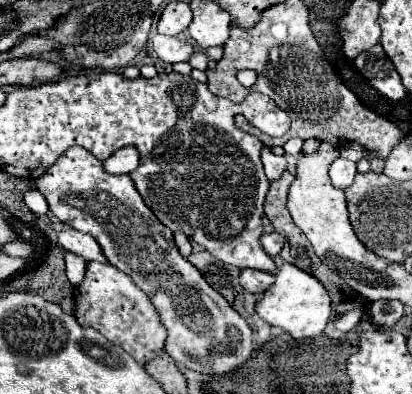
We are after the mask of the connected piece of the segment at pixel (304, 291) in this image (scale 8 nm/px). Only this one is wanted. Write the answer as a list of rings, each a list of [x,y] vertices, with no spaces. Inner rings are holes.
[[[284,263],[278,273],[274,285],[264,293],[264,297],[256,303],[256,313],[274,327],[282,327],[294,339],[310,339],[320,335],[326,329],[326,323],[332,317],[332,299],[326,287],[310,273],[298,269],[296,265]]]

